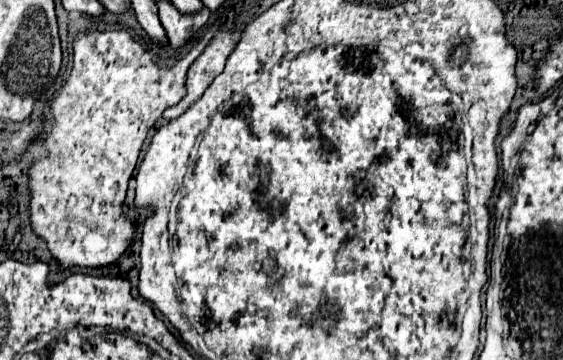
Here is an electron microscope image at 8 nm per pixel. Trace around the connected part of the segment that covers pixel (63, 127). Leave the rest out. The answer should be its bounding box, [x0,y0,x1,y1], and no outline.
[28,23,218,271]

